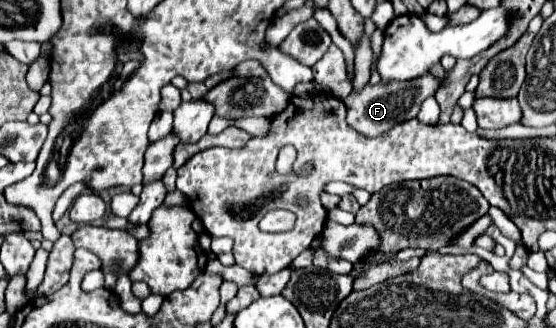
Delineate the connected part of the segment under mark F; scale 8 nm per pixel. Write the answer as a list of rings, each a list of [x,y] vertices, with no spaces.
[[[425,74],[423,78],[415,78],[411,82],[391,82],[391,86],[365,86],[359,94],[351,94],[345,98],[347,106],[347,124],[357,130],[363,136],[381,136],[389,132],[393,126],[407,122],[417,116],[421,102],[427,96],[433,96],[439,88],[439,80],[431,74]]]

